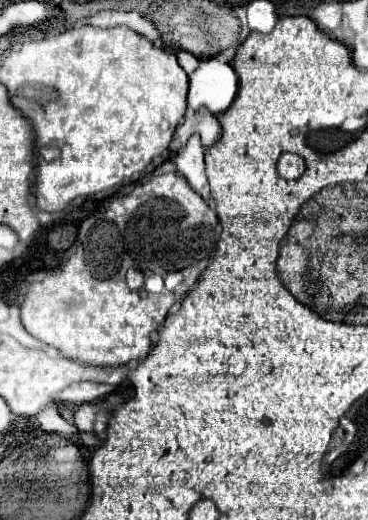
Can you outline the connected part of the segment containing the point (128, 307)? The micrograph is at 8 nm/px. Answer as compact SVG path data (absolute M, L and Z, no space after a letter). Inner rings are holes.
M173 172L153 176L151 180L135 186L129 194L113 198L103 212L97 212L95 218L83 222L73 246L75 254L69 256L61 268L49 272L45 280L29 286L21 308L21 320L29 334L87 366L123 366L131 360L141 360L151 352L151 334L163 324L169 308L195 286L201 272L213 262L219 240L217 230L219 220L215 210L211 210L195 190L191 190L181 174ZM131 266L139 268L147 276L167 276L169 272L179 270L183 274L183 282L173 292L165 290L155 296L137 296L125 280Z

